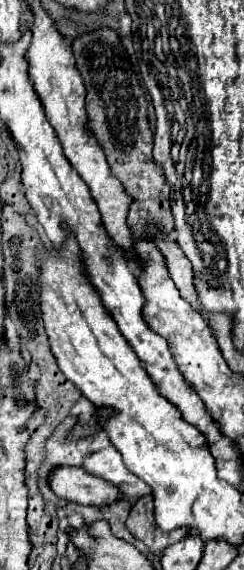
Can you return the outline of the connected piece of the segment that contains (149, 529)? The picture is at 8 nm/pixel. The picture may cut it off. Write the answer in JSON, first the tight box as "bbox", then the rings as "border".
{"bbox":[126,495,170,553],"border":[[[152,495],[142,497],[140,501],[134,503],[130,517],[126,521],[126,527],[130,529],[130,533],[140,539],[150,551],[160,553],[170,541],[170,533],[162,533],[160,527],[154,521],[154,499]]]}

